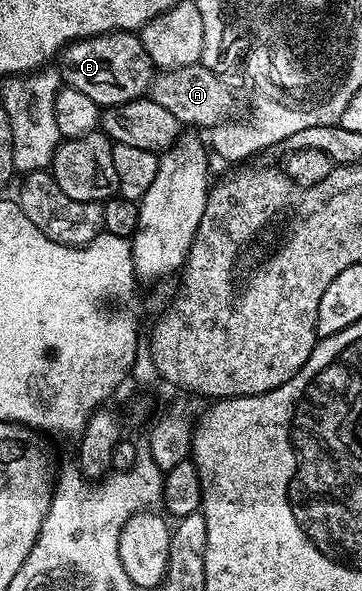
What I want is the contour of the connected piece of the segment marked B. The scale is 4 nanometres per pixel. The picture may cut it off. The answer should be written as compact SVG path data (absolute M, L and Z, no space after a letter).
M111 30L109 34L97 34L70 42L59 53L56 65L65 85L84 92L99 108L119 106L143 97L154 83L156 67L152 56L144 52L144 44L137 33Z

